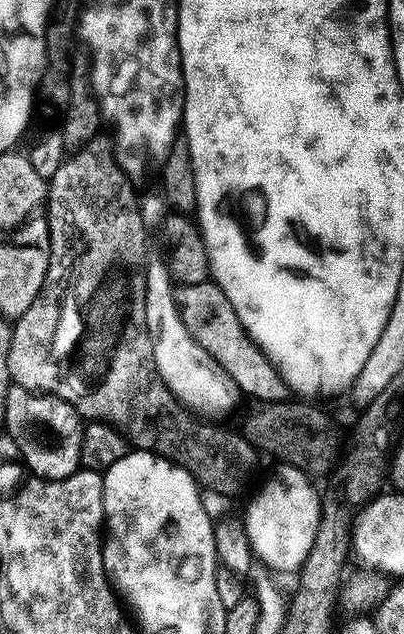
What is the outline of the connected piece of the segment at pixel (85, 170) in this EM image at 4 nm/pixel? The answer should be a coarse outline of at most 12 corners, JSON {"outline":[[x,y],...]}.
{"outline":[[112,144],[53,173],[39,298],[131,289],[107,387],[76,412],[230,497],[257,450],[188,411],[145,317],[149,224]]}

